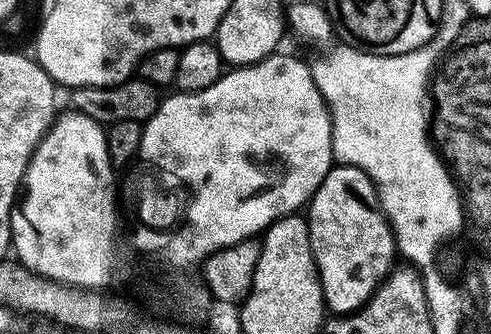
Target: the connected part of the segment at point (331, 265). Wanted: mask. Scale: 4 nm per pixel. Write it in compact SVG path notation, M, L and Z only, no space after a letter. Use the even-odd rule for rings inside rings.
M333 164L306 206L306 220L327 312L332 315L357 313L398 261L396 236L380 208L380 196L370 175L358 167Z

